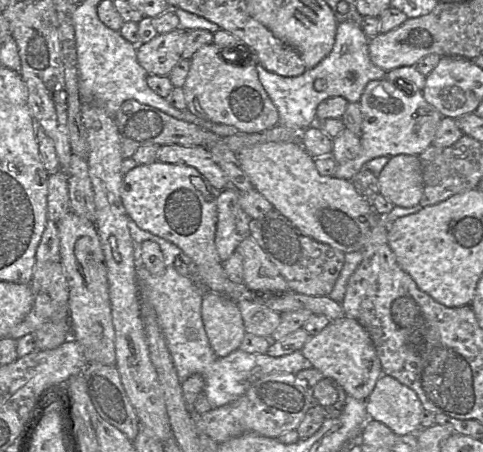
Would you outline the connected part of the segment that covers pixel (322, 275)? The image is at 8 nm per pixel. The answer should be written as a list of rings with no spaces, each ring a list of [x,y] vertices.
[[[272,210],[249,222],[249,236],[261,247],[280,275],[287,282],[290,291],[308,296],[328,296],[342,270],[344,253],[308,236],[303,235],[285,216]]]

